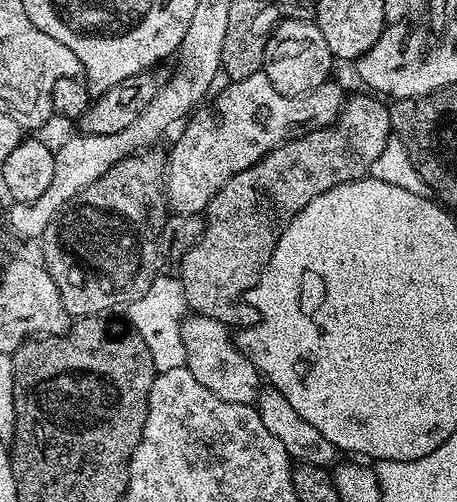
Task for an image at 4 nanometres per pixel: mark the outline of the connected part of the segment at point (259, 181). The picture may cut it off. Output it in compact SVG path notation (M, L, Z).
M368 96L353 97L350 101L348 98L333 124L305 133L294 141L286 141L251 167L239 171L239 175L227 179L227 183L223 183L219 192L209 200L209 206L203 214L203 235L199 243L195 243L195 247L191 247L191 251L187 251L187 255L179 262L179 289L186 306L194 314L210 317L230 327L252 327L261 320L256 304L250 303L247 298L261 280L261 274L279 243L279 235L283 235L291 219L295 219L295 215L299 215L299 211L303 211L311 199L323 195L323 191L331 191L331 187L369 176L371 163L375 163L375 159L383 155L383 147L391 143L389 105L376 96Z

